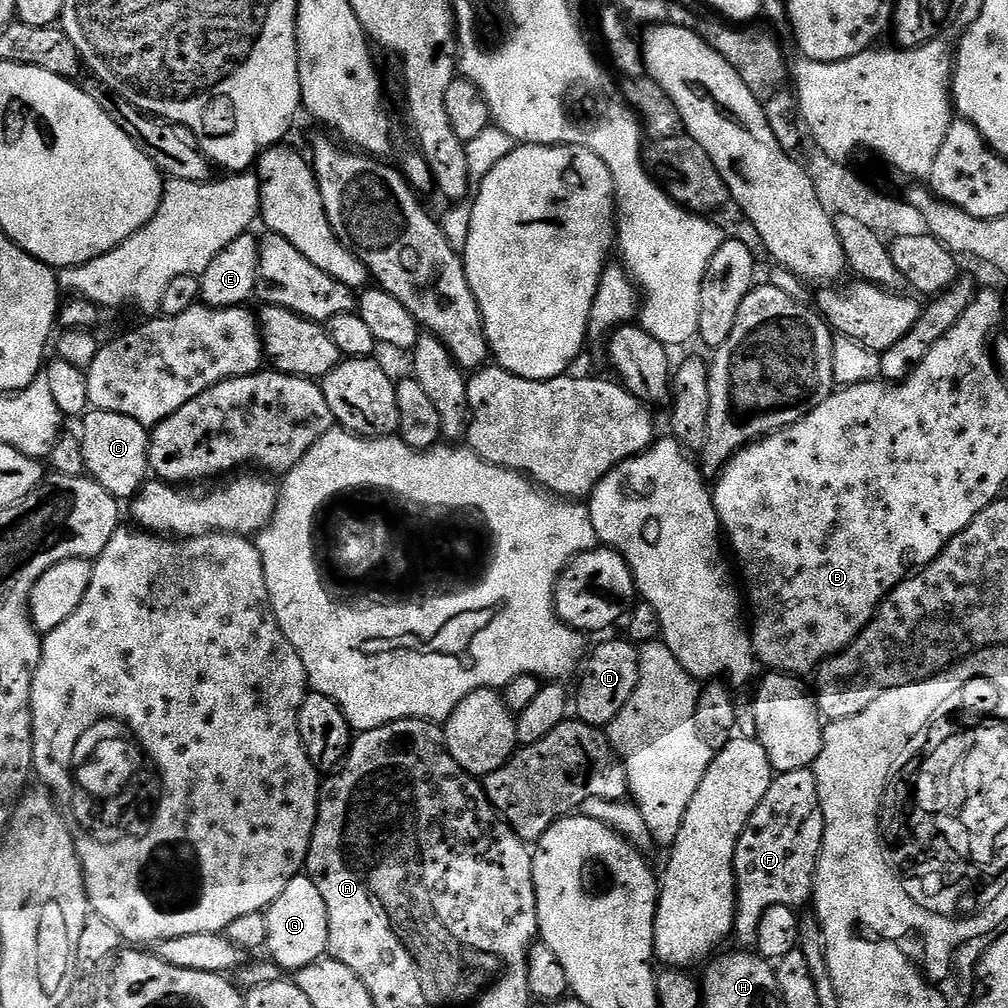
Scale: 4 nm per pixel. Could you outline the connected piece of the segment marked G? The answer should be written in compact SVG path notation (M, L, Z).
M307 874L290 878L290 882L286 882L286 890L282 890L282 894L278 894L278 898L274 898L274 902L266 909L266 934L266 952L272 955L278 967L288 971L285 973L296 973L316 960L325 959L330 934L326 901Z

